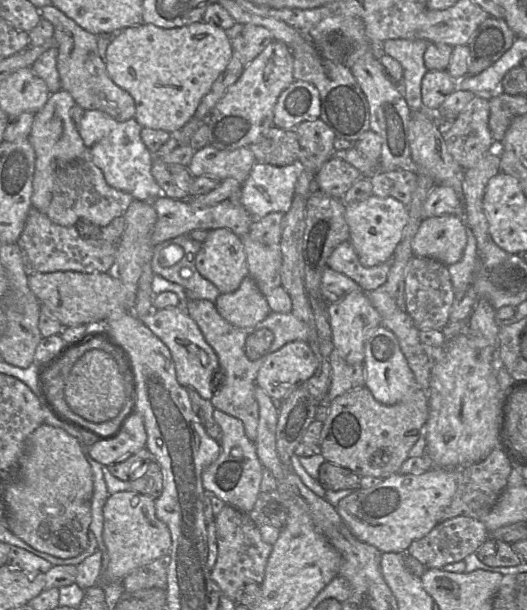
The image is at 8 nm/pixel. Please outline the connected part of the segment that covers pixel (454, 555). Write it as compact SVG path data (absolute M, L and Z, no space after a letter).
M457 516L437 524L424 537L414 540L406 553L420 561L426 569L441 569L444 565L464 560L489 538L485 524L468 516Z

